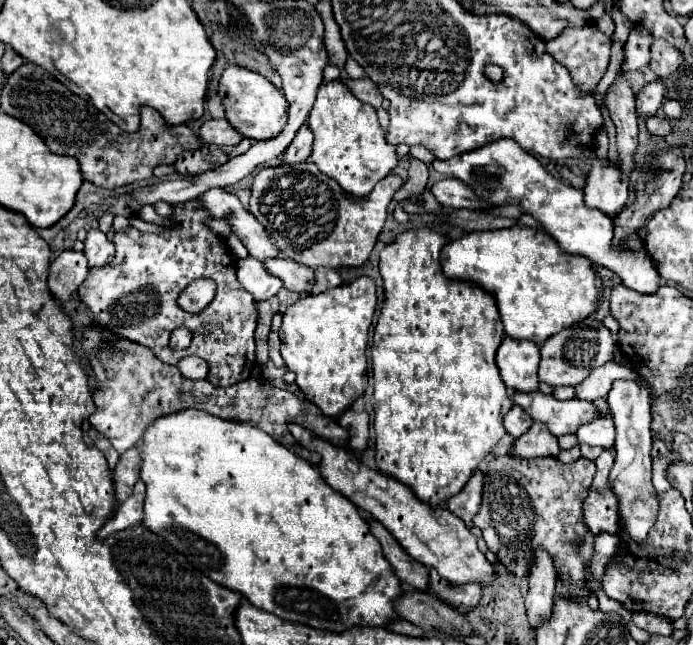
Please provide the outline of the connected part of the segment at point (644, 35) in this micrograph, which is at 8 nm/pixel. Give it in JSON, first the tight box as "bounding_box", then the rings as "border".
{"bounding_box":[622,26,652,72],"border":[[[634,26],[624,48],[626,60],[622,64],[622,70],[632,72],[646,66],[650,62],[650,44],[652,44],[652,36],[644,28]]]}

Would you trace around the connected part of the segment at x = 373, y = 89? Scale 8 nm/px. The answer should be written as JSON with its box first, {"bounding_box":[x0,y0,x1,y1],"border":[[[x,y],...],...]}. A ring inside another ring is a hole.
{"bounding_box":[340,74,384,108],"border":[[[342,74],[340,80],[342,80],[342,82],[354,92],[354,96],[358,96],[362,102],[372,104],[374,108],[382,108],[384,98],[382,98],[378,86],[376,86],[368,76],[366,76],[366,78],[360,78],[360,80],[352,80],[352,78],[348,78],[346,74]]]}

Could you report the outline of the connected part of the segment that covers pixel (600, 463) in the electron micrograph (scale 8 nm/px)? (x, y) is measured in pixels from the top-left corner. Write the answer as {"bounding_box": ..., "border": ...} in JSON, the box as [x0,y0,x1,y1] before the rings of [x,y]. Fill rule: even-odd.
{"bounding_box":[586,448,616,534],"border":[[[604,448],[596,458],[596,476],[588,494],[586,524],[590,524],[592,534],[610,532],[616,534],[616,502],[608,490],[608,472],[614,464],[614,452]]]}

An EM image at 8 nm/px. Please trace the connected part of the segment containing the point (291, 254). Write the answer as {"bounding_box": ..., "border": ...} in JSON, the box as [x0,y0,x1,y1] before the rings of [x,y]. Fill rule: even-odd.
{"bounding_box":[250,162,404,268],"border":[[[314,162],[286,164],[260,168],[252,184],[250,212],[266,228],[274,244],[294,262],[318,268],[318,266],[360,266],[368,260],[378,234],[386,222],[386,210],[392,196],[400,190],[404,180],[398,174],[388,174],[374,190],[362,198],[348,196],[340,184],[324,176]],[[276,194],[290,196],[288,206],[276,206]]]}

